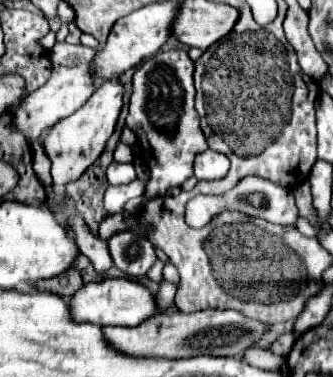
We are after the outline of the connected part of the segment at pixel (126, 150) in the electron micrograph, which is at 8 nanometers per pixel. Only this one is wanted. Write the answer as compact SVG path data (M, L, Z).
M118 143L116 151L114 151L114 161L116 163L130 163L132 161L132 149L124 143Z

